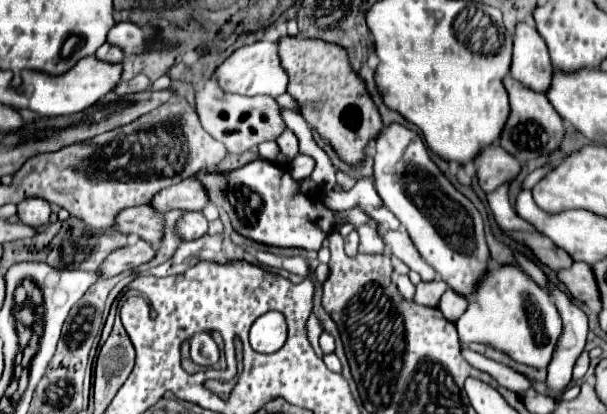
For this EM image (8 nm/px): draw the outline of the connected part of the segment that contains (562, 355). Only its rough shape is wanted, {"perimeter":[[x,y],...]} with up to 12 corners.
{"perimeter":[[554,284],[550,298],[564,330],[548,366],[548,388],[562,392],[584,350],[588,318]]}

